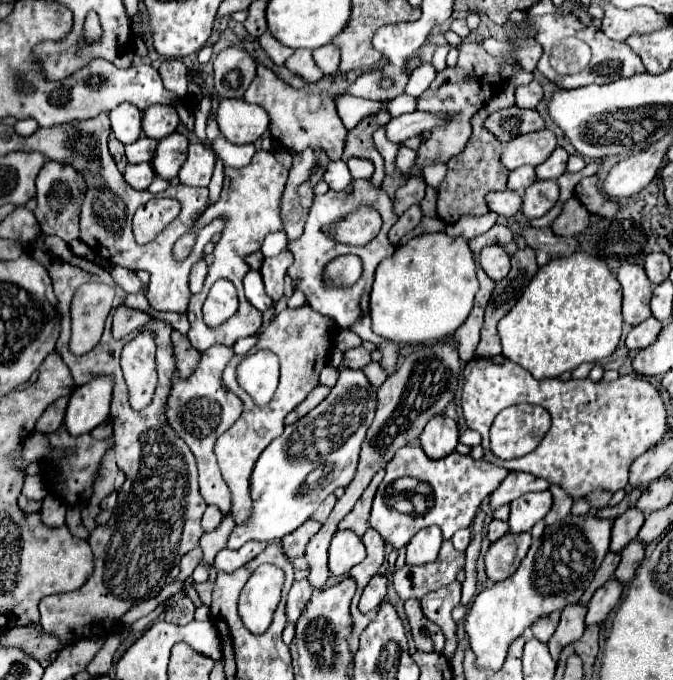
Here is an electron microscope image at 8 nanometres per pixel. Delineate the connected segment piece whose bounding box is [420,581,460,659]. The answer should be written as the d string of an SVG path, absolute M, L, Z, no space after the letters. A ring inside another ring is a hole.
M454 581L434 593L422 597L422 611L424 615L434 621L446 635L444 655L450 659L456 651L456 623L452 619L452 609L460 603L460 583Z

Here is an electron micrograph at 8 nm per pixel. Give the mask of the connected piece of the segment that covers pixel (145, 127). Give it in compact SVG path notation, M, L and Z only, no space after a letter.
M152 105L142 113L142 131L150 139L164 139L176 131L180 119L172 105Z

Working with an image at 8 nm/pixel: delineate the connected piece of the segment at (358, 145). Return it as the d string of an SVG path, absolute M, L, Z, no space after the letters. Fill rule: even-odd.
M382 109L378 114L368 115L364 121L358 123L358 127L348 131L346 145L344 145L344 155L342 155L344 161L348 161L350 157L362 157L362 159L370 159L374 163L376 171L371 177L371 182L376 187L380 187L382 184L384 167L382 167L382 155L378 155L374 149L372 133L378 127L384 127L390 119L390 113L386 109Z

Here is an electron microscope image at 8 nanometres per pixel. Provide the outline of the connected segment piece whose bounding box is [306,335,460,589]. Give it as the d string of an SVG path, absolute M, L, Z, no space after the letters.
M452 335L440 339L436 345L428 349L418 349L402 359L402 365L398 365L396 373L384 381L384 385L378 389L378 409L372 427L368 429L368 435L362 443L362 453L360 453L360 463L354 481L346 487L346 493L338 499L334 511L330 513L328 521L322 525L318 535L308 543L306 547L306 559L310 565L310 583L316 589L322 589L326 579L328 579L328 547L330 539L338 529L338 523L352 511L354 503L360 499L372 477L390 463L394 453L416 441L420 433L424 431L426 423L434 415L442 415L448 407L448 403L454 399L456 389L458 389L458 379L460 379L460 359L456 351L456 343L452 341Z

